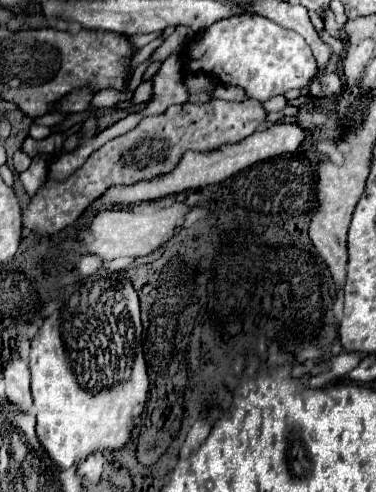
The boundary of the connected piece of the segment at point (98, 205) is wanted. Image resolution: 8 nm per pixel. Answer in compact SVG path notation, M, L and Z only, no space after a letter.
M280 123L280 125L272 125L266 131L252 133L250 137L246 137L240 143L224 145L224 147L220 147L216 151L210 151L210 153L188 151L172 173L160 175L160 177L156 177L152 181L142 181L142 183L136 183L136 185L128 185L128 187L112 187L86 213L96 213L96 209L106 209L106 207L112 207L112 205L118 205L118 203L120 205L134 205L134 203L142 203L142 201L160 199L160 197L166 197L166 195L178 195L178 193L184 193L184 191L200 189L200 187L212 185L212 183L222 183L224 179L236 175L238 171L242 171L242 169L246 169L246 167L250 167L250 165L254 165L258 161L266 161L266 159L272 159L272 157L282 155L282 153L298 151L298 147L304 143L306 135L308 133L298 125Z

